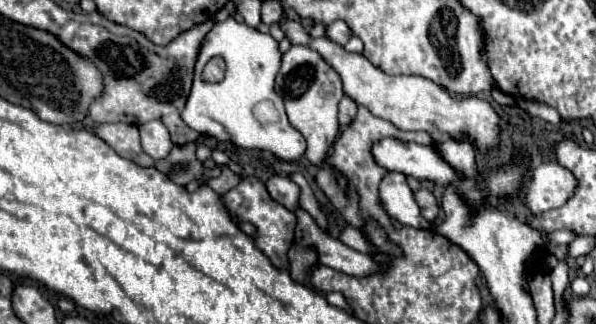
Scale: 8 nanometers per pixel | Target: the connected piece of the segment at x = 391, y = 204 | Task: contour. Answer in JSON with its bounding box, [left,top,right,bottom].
[380,171,430,229]

